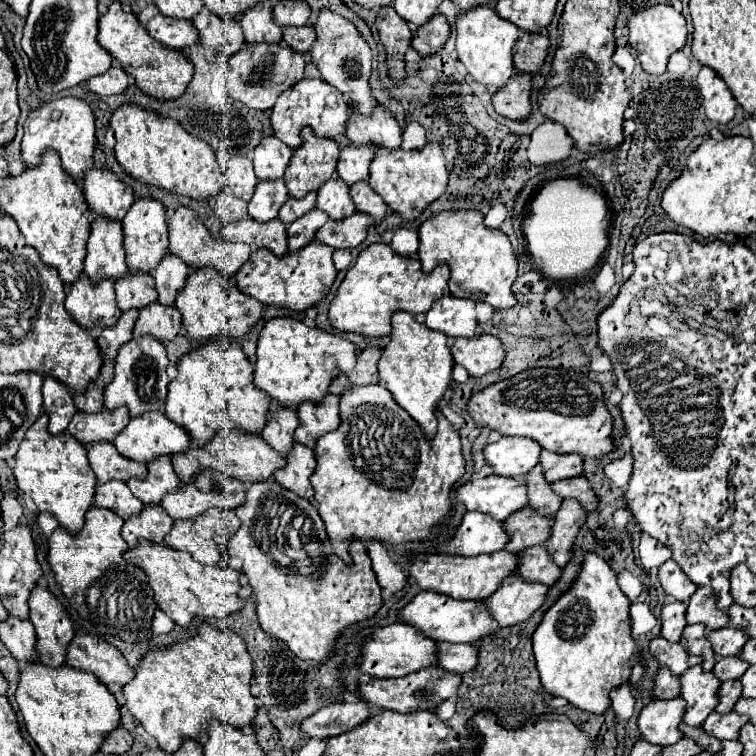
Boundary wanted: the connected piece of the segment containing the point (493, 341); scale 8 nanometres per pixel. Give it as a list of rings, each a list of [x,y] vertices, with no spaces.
[[[479,335],[473,339],[455,339],[453,347],[455,363],[465,367],[471,377],[483,377],[501,367],[505,349],[493,335]]]

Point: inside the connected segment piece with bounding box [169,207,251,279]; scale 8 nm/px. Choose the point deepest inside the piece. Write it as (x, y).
(188, 239)

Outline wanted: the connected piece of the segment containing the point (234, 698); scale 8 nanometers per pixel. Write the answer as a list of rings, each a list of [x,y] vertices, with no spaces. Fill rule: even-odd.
[[[203,623],[195,637],[169,649],[147,653],[135,669],[135,679],[123,687],[123,695],[131,715],[159,747],[175,753],[185,739],[197,741],[203,737],[211,719],[235,729],[251,725],[257,715],[255,697],[249,693],[251,677],[253,661],[245,641],[233,631],[221,631]]]

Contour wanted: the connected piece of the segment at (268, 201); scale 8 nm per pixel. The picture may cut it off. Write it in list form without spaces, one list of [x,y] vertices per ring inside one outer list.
[[[259,181],[255,187],[253,199],[249,203],[249,217],[259,219],[261,223],[277,217],[279,207],[289,199],[287,187],[283,181]]]

